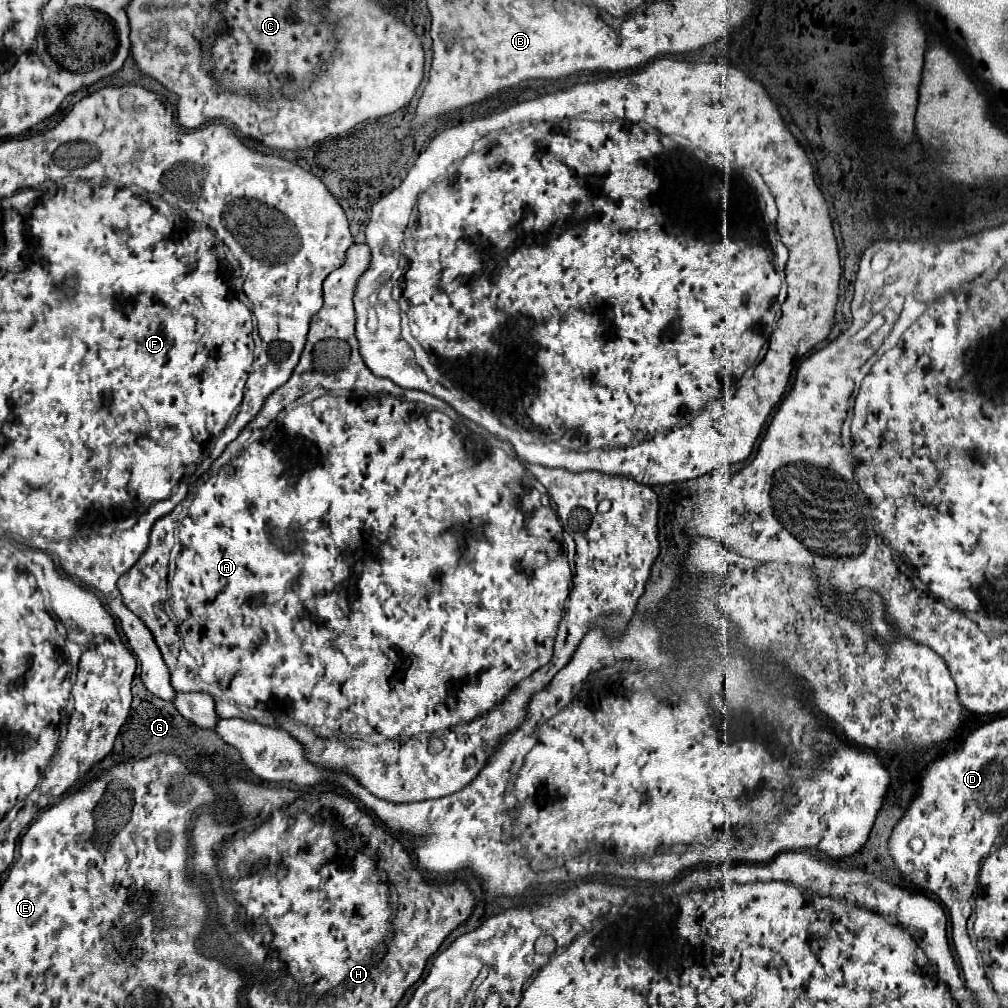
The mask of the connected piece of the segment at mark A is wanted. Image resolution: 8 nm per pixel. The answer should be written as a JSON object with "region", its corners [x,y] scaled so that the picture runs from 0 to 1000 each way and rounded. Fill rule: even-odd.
{"region":[[[351,242],[351,244],[349,244],[349,246],[345,246],[345,254],[343,254],[343,256],[341,256],[341,262],[339,262],[339,264],[337,264],[337,266],[333,266],[333,268],[331,268],[331,270],[327,270],[327,272],[325,272],[325,276],[323,276],[323,278],[321,278],[321,304],[319,304],[319,308],[317,308],[317,310],[315,310],[315,312],[313,312],[313,313],[312,313],[312,315],[310,315],[310,319],[308,319],[308,329],[306,329],[306,339],[304,339],[304,345],[302,345],[302,349],[300,349],[300,353],[298,353],[298,359],[296,359],[296,363],[294,363],[294,365],[292,365],[292,369],[290,369],[290,373],[288,373],[288,377],[286,377],[286,379],[284,379],[284,381],[282,381],[282,383],[278,383],[278,385],[276,385],[276,387],[274,387],[274,389],[270,389],[270,393],[266,393],[266,397],[264,397],[264,399],[262,399],[262,403],[260,403],[260,407],[258,407],[258,411],[256,411],[256,413],[254,413],[254,417],[250,417],[250,427],[254,427],[254,425],[256,425],[256,427],[258,427],[258,429],[238,429],[238,433],[236,433],[236,435],[234,435],[234,437],[232,437],[232,438],[230,438],[230,440],[228,440],[228,442],[226,442],[226,444],[224,444],[224,446],[222,446],[222,448],[220,448],[220,452],[218,452],[218,454],[216,454],[216,456],[214,456],[214,458],[212,458],[212,460],[210,460],[210,464],[208,464],[208,468],[204,468],[204,470],[202,470],[202,472],[208,472],[208,474],[206,474],[206,476],[202,476],[202,480],[200,480],[200,474],[196,474],[196,478],[194,478],[194,480],[192,480],[192,482],[189,482],[189,483],[188,483],[188,487],[188,487],[188,490],[187,490],[187,492],[186,492],[186,493],[185,493],[185,495],[184,495],[184,496],[182,496],[182,497],[181,497],[181,498],[180,498],[180,499],[181,499],[181,501],[182,501],[182,504],[179,504],[179,502],[177,502],[177,504],[175,504],[175,506],[173,506],[173,508],[171,508],[171,510],[167,510],[167,512],[163,512],[163,514],[159,514],[159,516],[157,516],[157,522],[155,522],[155,520],[153,520],[153,522],[151,522],[151,528],[149,528],[149,542],[147,542],[147,544],[145,544],[145,548],[143,548],[143,550],[141,550],[141,552],[139,552],[139,556],[137,556],[137,558],[135,558],[135,560],[133,560],[133,563],[131,563],[131,565],[127,565],[127,567],[125,567],[125,569],[123,569],[123,571],[121,571],[121,573],[119,573],[119,575],[117,575],[117,585],[119,585],[119,589],[121,589],[121,597],[123,597],[123,599],[125,599],[125,603],[129,603],[129,605],[131,605],[131,607],[133,607],[133,609],[135,609],[135,611],[137,611],[137,613],[139,613],[139,615],[141,615],[141,617],[143,617],[143,613],[145,613],[145,611],[153,611],[153,615],[159,615],[159,621],[157,621],[157,623],[163,623],[163,621],[165,621],[165,625],[163,625],[163,627],[175,627],[175,629],[177,629],[177,631],[175,631],[175,639],[177,639],[177,634],[179,634],[179,635],[178,635],[178,637],[179,637],[179,644],[178,644],[178,650],[177,650],[177,654],[176,654],[176,661],[177,661],[177,663],[181,663],[181,670],[184,670],[184,671],[190,671],[190,669],[192,669],[192,671],[194,671],[194,675],[196,675],[196,679],[194,679],[194,683],[190,683],[190,687],[202,687],[202,688],[205,688],[205,688],[208,688],[208,689],[210,689],[210,690],[211,690],[211,691],[212,691],[212,692],[211,692],[211,693],[212,693],[212,695],[213,695],[213,699],[214,699],[214,700],[213,700],[213,703],[214,703],[214,708],[216,708],[216,710],[218,710],[218,712],[240,712],[240,713],[243,713],[243,714],[250,714],[250,715],[252,715],[252,716],[260,716],[260,719],[264,719],[264,720],[276,720],[276,722],[282,722],[282,724],[286,724],[286,726],[288,726],[288,728],[290,728],[290,730],[292,730],[292,732],[294,732],[294,734],[296,734],[296,736],[298,736],[298,738],[300,738],[300,740],[302,740],[302,748],[304,748],[304,752],[306,752],[306,754],[308,754],[308,756],[310,756],[310,758],[313,758],[313,760],[317,760],[317,762],[327,762],[327,764],[339,764],[339,766],[343,766],[343,768],[347,768],[347,770],[351,770],[351,772],[353,772],[353,774],[355,774],[355,776],[357,776],[357,778],[359,778],[359,780],[361,780],[361,782],[363,782],[363,784],[367,784],[367,786],[369,786],[369,788],[371,788],[371,790],[373,790],[373,782],[385,782],[385,786],[393,786],[393,782],[405,782],[405,786],[444,786],[444,788],[450,788],[450,786],[454,786],[454,784],[458,784],[458,782],[460,782],[460,780],[462,780],[462,778],[466,778],[466,776],[464,776],[464,774],[466,774],[466,766],[472,766],[472,764],[474,764],[474,766],[476,766],[476,764],[478,764],[478,762],[480,762],[480,758],[482,758],[482,754],[484,754],[484,750],[486,750],[486,748],[488,748],[488,746],[490,746],[490,742],[492,742],[492,738],[494,738],[494,734],[496,734],[496,732],[498,732],[498,730],[500,730],[500,728],[504,728],[504,726],[508,726],[508,724],[510,724],[510,722],[512,722],[512,720],[516,720],[516,718],[518,718],[518,714],[520,714],[520,710],[522,710],[522,700],[524,700],[524,696],[526,696],[526,692],[528,692],[528,688],[530,688],[530,687],[534,687],[534,685],[538,685],[538,683],[542,683],[542,679],[544,679],[544,677],[546,677],[546,675],[548,675],[548,673],[550,673],[550,669],[552,669],[552,667],[554,667],[554,665],[556,665],[556,663],[560,663],[560,661],[562,661],[562,659],[563,659],[563,657],[565,657],[565,653],[567,653],[567,649],[569,649],[569,647],[571,647],[571,643],[573,643],[573,639],[575,639],[575,635],[577,635],[577,633],[579,633],[579,629],[581,629],[581,627],[583,627],[583,625],[585,625],[585,623],[587,623],[587,619],[591,619],[591,621],[597,621],[597,623],[599,623],[599,625],[601,625],[601,627],[605,627],[605,629],[607,629],[607,631],[609,631],[609,629],[611,629],[611,627],[615,627],[615,623],[619,623],[619,621],[621,621],[621,619],[623,619],[623,615],[625,615],[625,611],[627,611],[627,609],[629,609],[629,605],[631,605],[631,597],[633,597],[633,593],[635,593],[635,591],[637,591],[637,589],[639,589],[639,579],[641,579],[641,575],[643,575],[643,571],[645,571],[645,563],[647,563],[647,560],[649,560],[649,556],[651,556],[651,552],[653,552],[653,550],[655,550],[655,538],[653,538],[653,522],[651,522],[651,520],[653,520],[653,502],[655,502],[655,500],[653,500],[653,492],[651,492],[651,488],[649,488],[649,486],[647,486],[647,484],[645,484],[645,482],[639,482],[639,480],[633,480],[633,478],[629,478],[629,476],[625,476],[625,474],[609,474],[609,472],[601,472],[601,470],[595,470],[595,468],[565,468],[565,466],[560,466],[560,464],[540,464],[540,462],[530,462],[530,460],[526,460],[526,462],[524,462],[524,466],[526,466],[526,468],[528,468],[528,470],[530,470],[530,472],[532,472],[532,474],[534,474],[534,476],[536,476],[536,478],[538,478],[538,480],[540,480],[540,484],[542,484],[542,486],[544,486],[544,490],[546,490],[546,494],[548,494],[548,496],[550,496],[550,500],[552,500],[552,508],[554,508],[554,514],[556,514],[556,520],[558,520],[558,522],[556,522],[556,520],[554,520],[554,514],[552,514],[552,508],[550,508],[550,506],[548,506],[548,502],[546,502],[546,494],[544,494],[544,490],[536,490],[536,488],[534,488],[534,486],[532,486],[532,484],[528,484],[528,482],[526,482],[526,476],[524,476],[524,470],[522,470],[522,464],[520,464],[520,462],[518,462],[518,458],[516,458],[516,456],[512,456],[512,454],[508,454],[508,452],[504,452],[504,450],[502,450],[502,448],[500,448],[500,446],[498,446],[498,444],[496,444],[496,442],[486,442],[486,438],[482,438],[482,437],[480,437],[480,435],[478,435],[478,433],[472,433],[472,431],[468,431],[468,429],[476,429],[476,427],[470,427],[470,425],[466,425],[466,423],[464,423],[464,421],[462,421],[462,419],[460,419],[460,417],[456,417],[456,415],[452,415],[452,417],[454,417],[454,419],[456,419],[456,421],[458,421],[458,423],[460,423],[460,425],[464,425],[464,429],[460,429],[460,427],[458,427],[458,423],[456,423],[456,421],[454,421],[454,419],[452,419],[452,417],[448,417],[448,415],[446,415],[446,413],[450,413],[450,407],[448,407],[448,405],[446,405],[446,403],[444,403],[444,401],[442,401],[442,399],[438,399],[438,397],[435,397],[435,395],[431,395],[431,393],[427,393],[427,391],[421,391],[421,389],[415,389],[415,387],[401,387],[401,389],[403,389],[403,391],[405,391],[405,389],[407,389],[407,393],[403,393],[403,395],[405,395],[405,397],[403,397],[403,395],[397,395],[397,393],[391,393],[391,391],[383,391],[383,389],[385,389],[385,383],[389,383],[389,379],[387,379],[387,377],[383,377],[383,375],[375,375],[375,373],[371,373],[371,371],[369,371],[369,369],[367,369],[367,367],[365,367],[365,363],[363,363],[363,361],[361,361],[361,357],[359,357],[359,353],[357,353],[357,349],[355,349],[355,337],[353,337],[353,333],[351,333],[351,319],[353,319],[353,313],[351,313],[351,304],[349,304],[349,294],[351,294],[351,286],[353,286],[353,278],[355,278],[355,276],[357,276],[357,272],[359,272],[359,270],[361,270],[361,268],[363,268],[363,266],[365,266],[365,262],[367,262],[367,246],[365,246],[365,244],[363,244],[363,242]],[[411,391],[421,391],[421,393],[423,393],[423,395],[427,395],[427,397],[433,397],[433,399],[437,399],[437,401],[429,401],[429,403],[431,403],[431,405],[437,405],[437,407],[440,407],[440,409],[442,409],[442,411],[444,411],[444,413],[442,413],[442,411],[440,411],[440,409],[437,409],[437,407],[431,407],[431,405],[421,405],[421,403],[419,403],[419,401],[415,401],[415,399],[407,399],[407,397],[409,397],[409,393],[411,393]],[[597,496],[605,496],[605,498],[607,498],[607,504],[605,504],[605,506],[603,506],[603,510],[595,510],[595,508],[593,508],[593,500],[595,500],[595,498],[597,498]],[[464,519],[468,519],[468,520],[470,520],[470,521],[472,521],[472,520],[476,520],[476,528],[466,528],[466,526],[464,526]],[[558,524],[560,524],[560,526],[562,526],[562,528],[563,528],[563,530],[565,530],[565,532],[567,532],[567,534],[569,534],[569,538],[571,538],[571,569],[569,569],[569,573],[567,573],[567,567],[565,567],[565,562],[563,562],[563,556],[562,556],[562,548],[560,548],[560,544],[562,544],[562,542],[560,542],[560,536],[558,536]],[[562,593],[563,593],[563,599],[562,599],[562,607],[563,607],[563,615],[562,615],[562,621],[563,621],[563,625],[562,625],[562,629],[560,629],[560,631],[558,631],[558,625],[556,625],[556,629],[554,629],[554,631],[552,631],[552,627],[554,627],[554,619],[556,619],[556,615],[558,615],[558,609],[560,609],[560,595],[562,595]],[[403,704],[407,704],[407,706],[409,706],[409,710],[407,710],[407,714],[405,714],[405,710],[403,710]],[[431,724],[440,724],[440,726],[437,726],[437,732],[438,732],[438,736],[440,736],[440,744],[438,744],[438,746],[433,746],[433,748],[431,748],[431,746],[427,746],[427,744],[425,744],[425,734],[427,734],[427,730],[413,730],[413,728],[415,728],[415,726],[431,726]]]}

